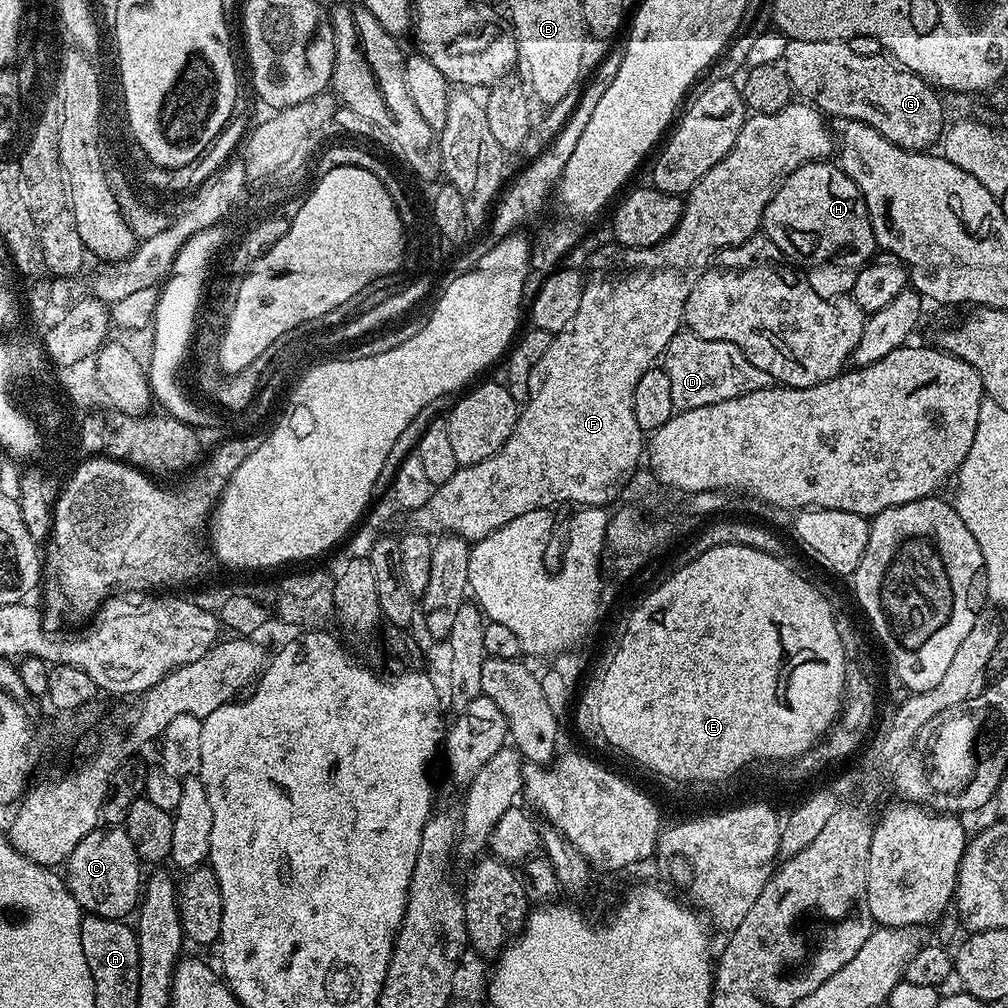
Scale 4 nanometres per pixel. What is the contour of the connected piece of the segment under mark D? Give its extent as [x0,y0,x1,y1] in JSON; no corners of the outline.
[662,330,774,410]

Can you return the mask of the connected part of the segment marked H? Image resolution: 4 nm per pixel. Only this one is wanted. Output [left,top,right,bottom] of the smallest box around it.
[762,160,878,298]

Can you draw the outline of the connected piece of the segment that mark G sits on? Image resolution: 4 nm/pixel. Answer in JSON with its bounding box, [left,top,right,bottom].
[782,40,946,152]

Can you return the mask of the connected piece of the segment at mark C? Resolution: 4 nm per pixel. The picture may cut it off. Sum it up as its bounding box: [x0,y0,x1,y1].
[62,826,142,920]

